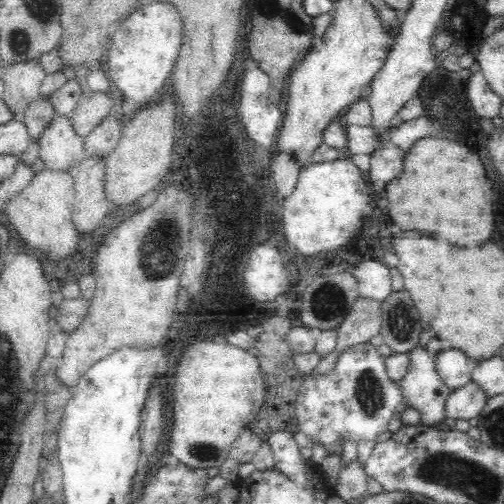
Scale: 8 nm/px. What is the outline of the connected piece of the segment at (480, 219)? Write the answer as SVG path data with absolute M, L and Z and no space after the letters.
M441 136L426 138L407 154L400 178L392 180L386 188L388 214L392 224L404 232L446 240L458 250L482 248L496 230L490 186L482 184L488 180L485 167L478 154L450 140Z

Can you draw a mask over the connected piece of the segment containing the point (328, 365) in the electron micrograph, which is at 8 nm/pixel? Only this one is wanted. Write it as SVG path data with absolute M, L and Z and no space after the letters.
M360 297L346 314L344 320L335 328L337 343L335 349L325 354L314 374L327 374L336 366L342 352L358 344L370 343L381 329L381 302Z

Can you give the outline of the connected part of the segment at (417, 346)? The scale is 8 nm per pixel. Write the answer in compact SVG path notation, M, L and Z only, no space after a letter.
M420 340L416 341L412 348L405 353L409 360L409 367L407 376L398 385L401 394L400 407L401 409L412 408L412 410L416 410L420 416L420 426L440 430L440 426L448 418L446 402L448 402L448 396L452 394L452 390L442 383L435 369L434 355L420 343Z

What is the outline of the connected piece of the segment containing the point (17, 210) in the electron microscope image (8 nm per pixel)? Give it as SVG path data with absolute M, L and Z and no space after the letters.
M45 165L44 170L36 173L26 188L10 195L4 200L2 205L4 208L4 218L14 225L17 232L28 245L42 250L51 262L68 256L77 246L78 234L75 232L71 220L75 203L74 171L75 167L62 167L58 169L58 167Z

